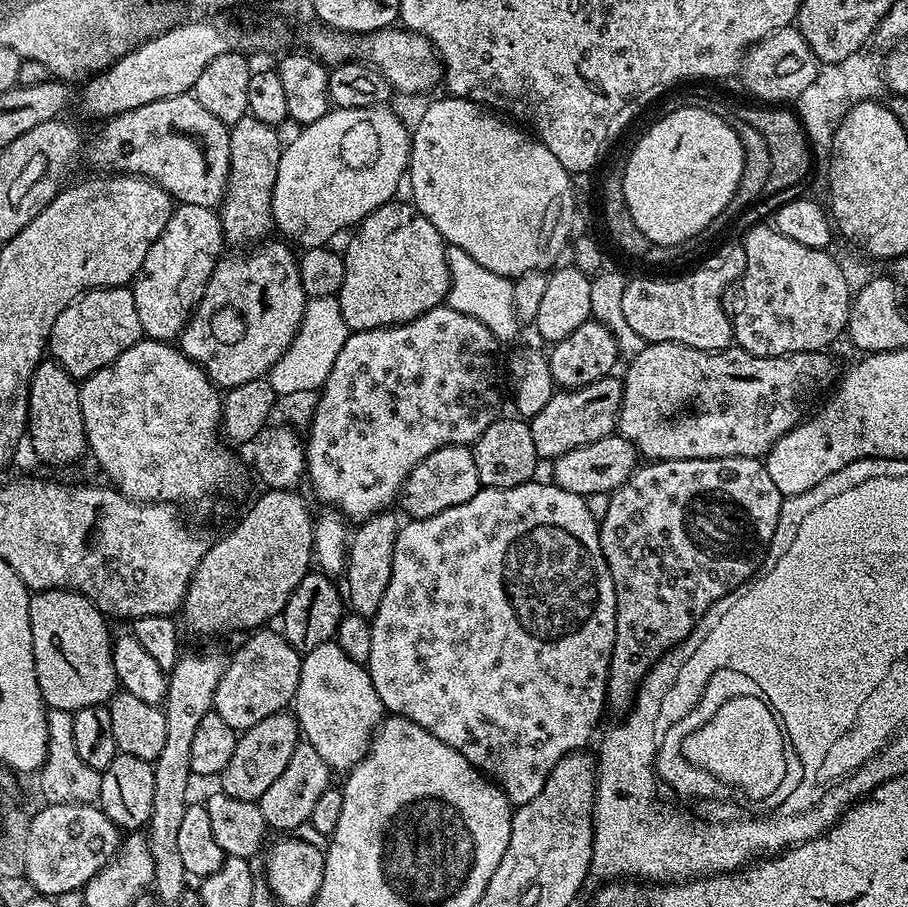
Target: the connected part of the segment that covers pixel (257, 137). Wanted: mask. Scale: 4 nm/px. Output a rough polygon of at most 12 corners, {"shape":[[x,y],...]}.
{"shape":[[250,114],[230,128],[229,245],[273,231],[282,139]]}

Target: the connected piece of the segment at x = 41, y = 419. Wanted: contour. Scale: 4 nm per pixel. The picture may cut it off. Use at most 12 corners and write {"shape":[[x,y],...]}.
{"shape":[[41,359],[28,384],[27,439],[72,464],[88,435],[80,384]]}

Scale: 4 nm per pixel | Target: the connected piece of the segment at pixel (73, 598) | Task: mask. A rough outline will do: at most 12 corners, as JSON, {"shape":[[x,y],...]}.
{"shape":[[68,588],[32,592],[45,705],[118,691],[105,613]]}

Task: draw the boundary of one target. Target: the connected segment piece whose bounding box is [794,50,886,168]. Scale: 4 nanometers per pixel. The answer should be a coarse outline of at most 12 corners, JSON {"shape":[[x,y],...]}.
{"shape":[[881,57],[823,65],[796,96],[814,168],[842,120],[886,92]]}

